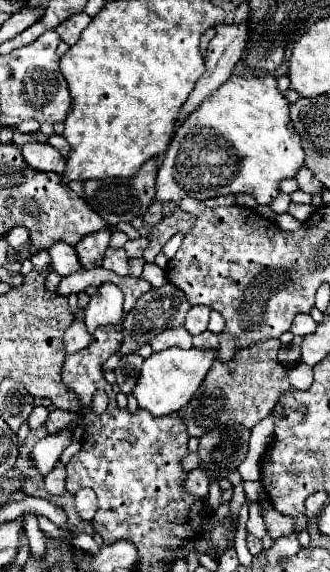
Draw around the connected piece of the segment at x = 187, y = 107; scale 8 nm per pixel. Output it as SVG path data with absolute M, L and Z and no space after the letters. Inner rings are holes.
M237 23L237 25L215 25L217 35L211 39L207 53L205 53L205 73L203 77L197 81L195 89L191 91L187 103L181 109L179 115L179 123L193 113L193 109L197 109L197 105L201 105L201 99L209 97L209 93L217 91L217 87L221 87L235 63L241 59L245 47L247 47L247 39L249 39L249 23Z

